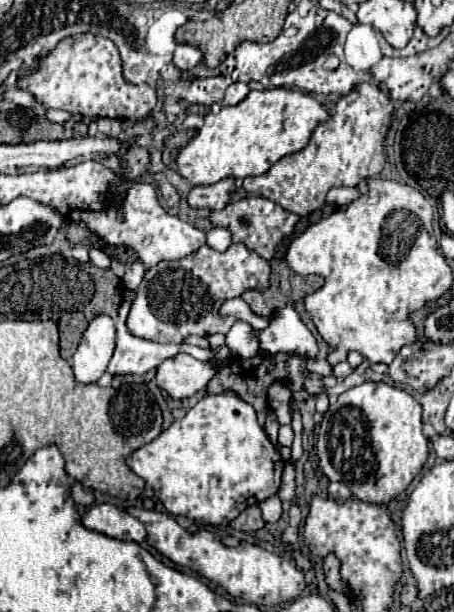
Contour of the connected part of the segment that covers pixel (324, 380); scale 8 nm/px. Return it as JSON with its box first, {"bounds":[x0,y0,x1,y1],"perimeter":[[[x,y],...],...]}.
{"bounds":[304,373,337,395],"perimeter":[[[309,373],[307,379],[305,378],[304,385],[306,385],[306,389],[308,389],[310,395],[316,395],[316,393],[320,393],[324,387],[333,387],[336,381],[337,379],[333,375],[319,377],[316,374]]]}

